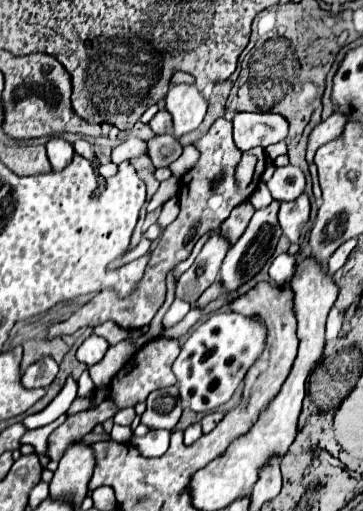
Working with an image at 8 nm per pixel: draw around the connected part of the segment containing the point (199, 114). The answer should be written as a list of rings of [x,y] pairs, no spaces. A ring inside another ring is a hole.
[[[176,84],[170,86],[168,94],[164,96],[164,108],[174,118],[174,136],[180,138],[202,124],[208,100],[196,86]]]

